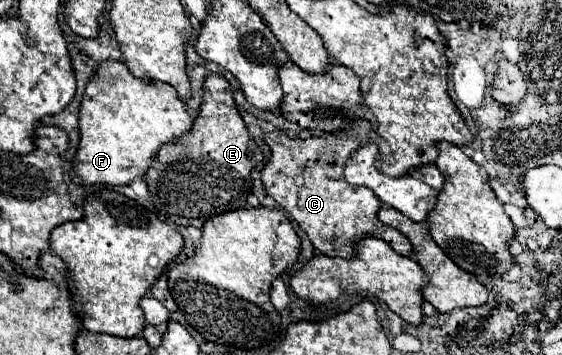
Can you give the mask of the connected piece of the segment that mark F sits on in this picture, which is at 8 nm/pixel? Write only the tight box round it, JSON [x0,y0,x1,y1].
[75,60,193,186]

